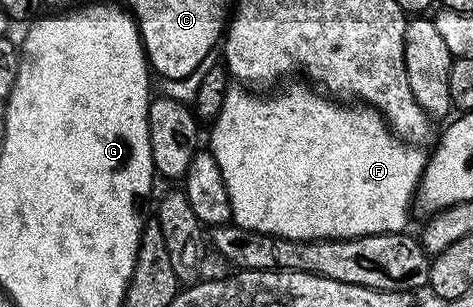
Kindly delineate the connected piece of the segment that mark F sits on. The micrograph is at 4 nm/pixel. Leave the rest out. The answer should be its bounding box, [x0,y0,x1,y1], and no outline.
[210,83,425,240]

